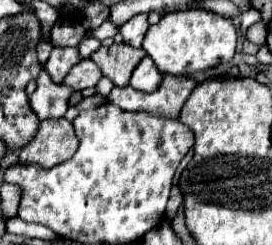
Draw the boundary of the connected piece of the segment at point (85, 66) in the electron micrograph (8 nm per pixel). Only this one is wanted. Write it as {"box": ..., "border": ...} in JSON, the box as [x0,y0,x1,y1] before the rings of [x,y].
{"box":[63,59,101,91],"border":[[[83,59],[81,63],[77,63],[67,77],[63,79],[63,85],[71,87],[73,91],[83,91],[87,87],[95,87],[101,79],[101,69],[91,61],[91,59]]]}

